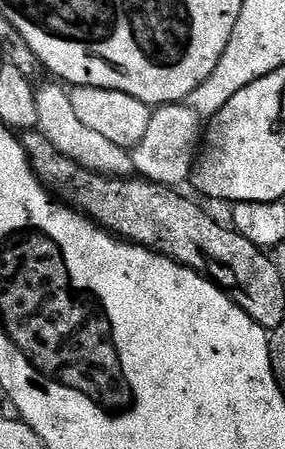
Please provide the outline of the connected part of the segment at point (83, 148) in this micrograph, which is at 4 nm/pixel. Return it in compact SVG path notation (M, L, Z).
M63 84L55 86L39 86L35 92L37 102L37 127L40 134L65 156L72 158L81 168L89 168L98 174L106 174L108 178L129 178L136 173L135 165L131 159L131 150L125 146L112 144L106 136L93 132L81 120L73 109L73 100L68 87Z

